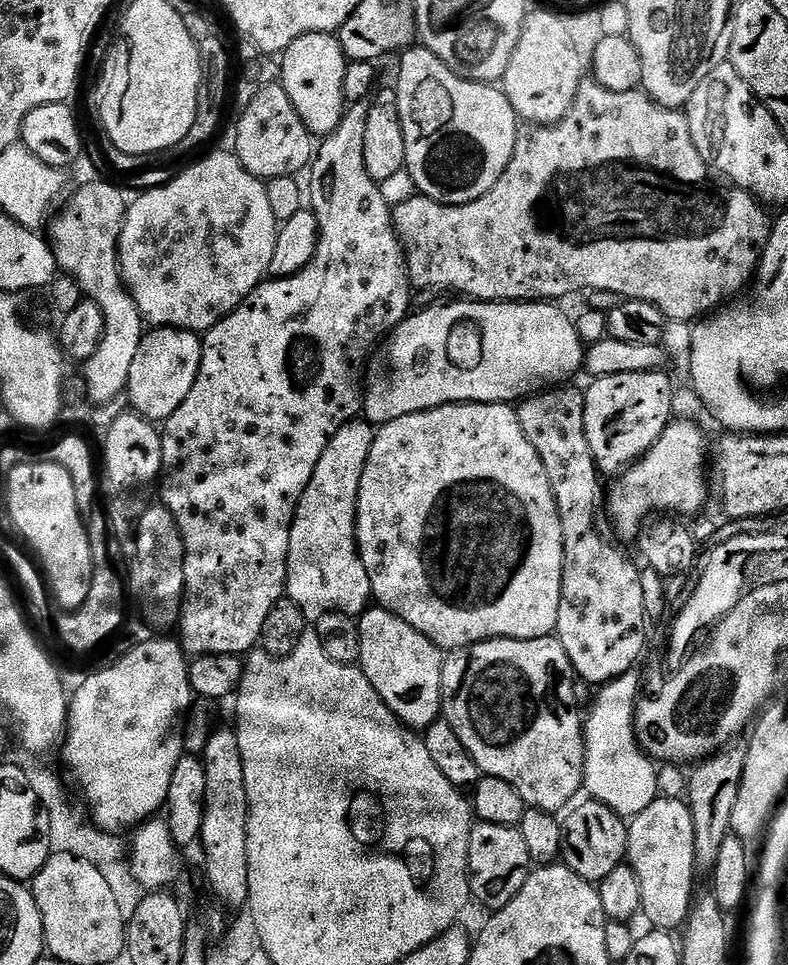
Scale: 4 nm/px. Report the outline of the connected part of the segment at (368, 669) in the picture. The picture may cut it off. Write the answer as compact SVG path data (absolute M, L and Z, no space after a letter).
M383 606L369 607L359 617L358 631L364 672L371 677L372 684L397 719L412 730L426 730L435 720L441 719L440 703L446 700L445 653L441 645L425 636L400 613Z

